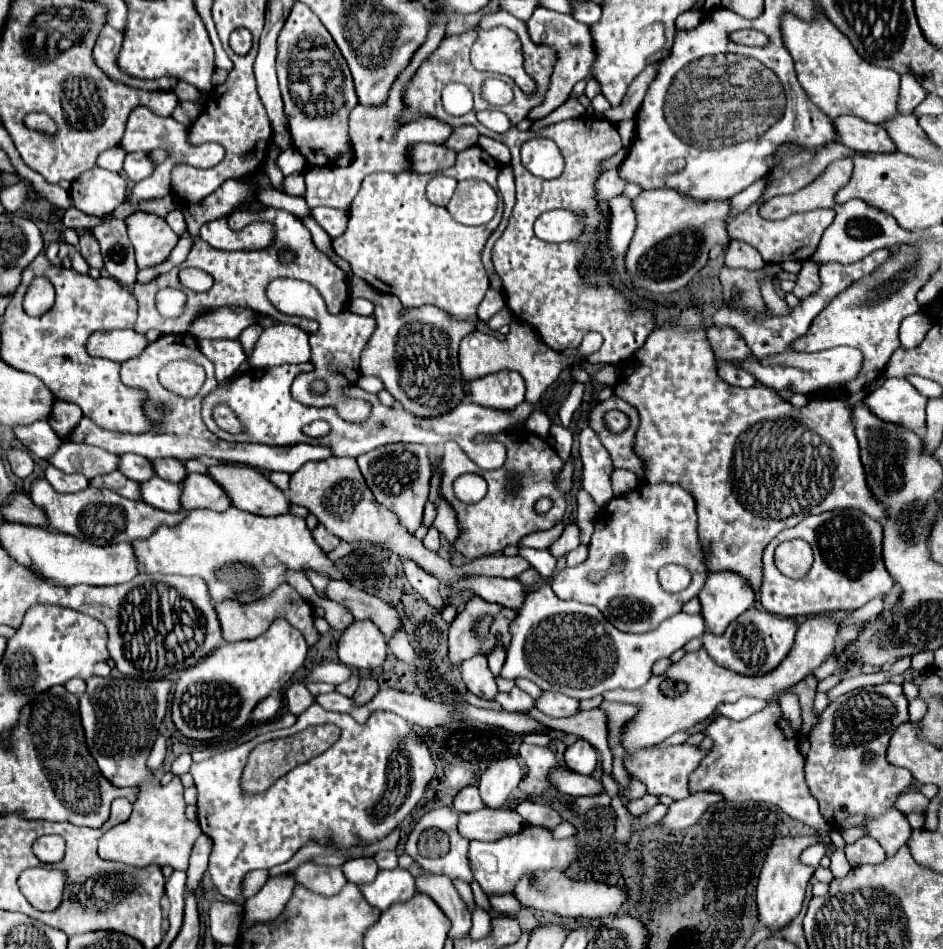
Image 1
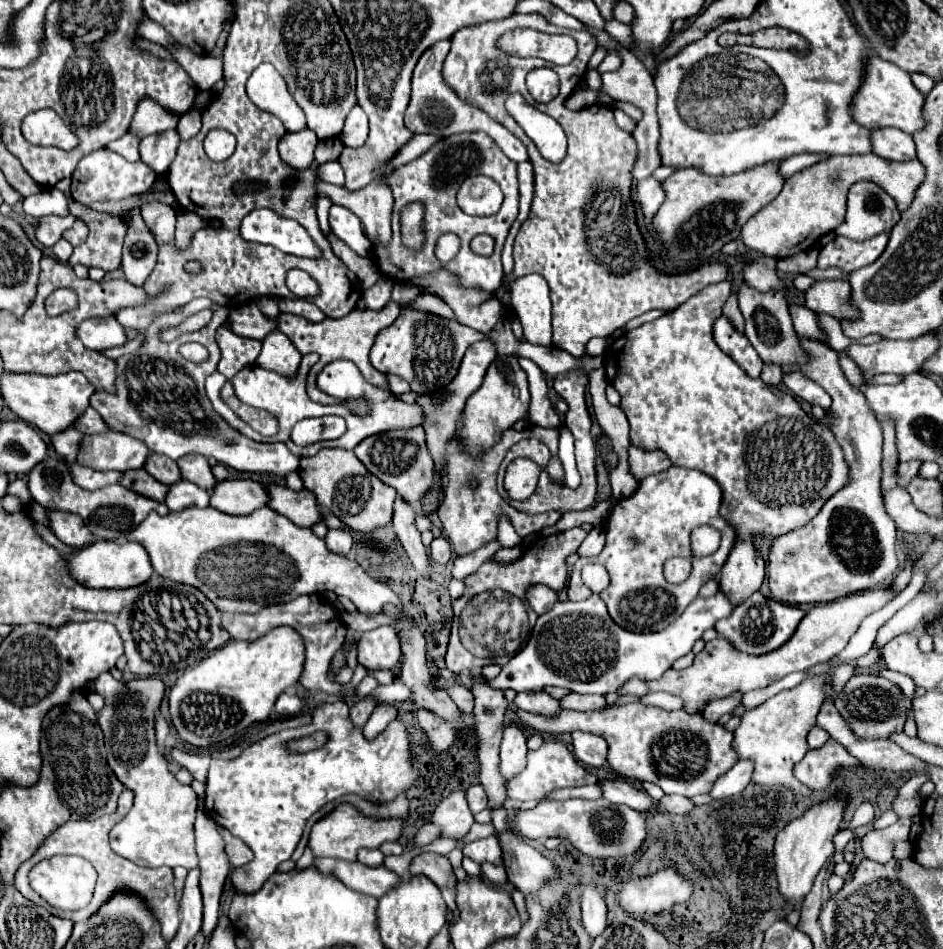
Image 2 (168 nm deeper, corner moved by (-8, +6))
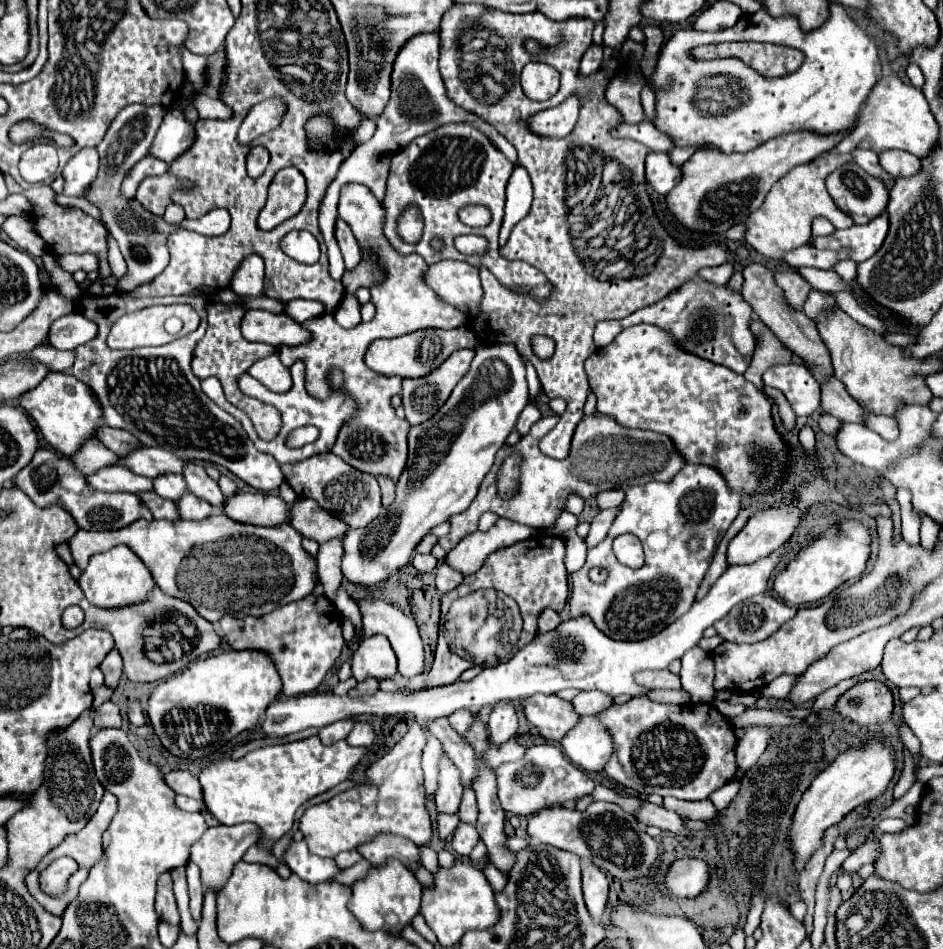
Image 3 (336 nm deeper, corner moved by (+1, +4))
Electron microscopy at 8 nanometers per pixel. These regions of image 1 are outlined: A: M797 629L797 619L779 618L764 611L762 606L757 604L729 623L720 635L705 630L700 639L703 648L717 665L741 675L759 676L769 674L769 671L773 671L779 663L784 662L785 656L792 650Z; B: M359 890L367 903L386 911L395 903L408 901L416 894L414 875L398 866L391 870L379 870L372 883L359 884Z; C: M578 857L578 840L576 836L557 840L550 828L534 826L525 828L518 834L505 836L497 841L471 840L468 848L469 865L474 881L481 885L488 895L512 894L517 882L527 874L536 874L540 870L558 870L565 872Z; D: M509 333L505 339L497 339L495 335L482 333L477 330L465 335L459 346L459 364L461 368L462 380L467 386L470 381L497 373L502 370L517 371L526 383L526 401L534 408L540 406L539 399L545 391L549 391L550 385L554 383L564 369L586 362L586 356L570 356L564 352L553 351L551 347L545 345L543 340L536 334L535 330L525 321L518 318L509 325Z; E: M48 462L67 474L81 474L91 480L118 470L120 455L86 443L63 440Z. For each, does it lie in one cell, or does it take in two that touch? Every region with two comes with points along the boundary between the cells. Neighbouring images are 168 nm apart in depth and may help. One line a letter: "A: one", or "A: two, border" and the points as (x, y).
A: one
B: one
C: one
D: one
E: one

